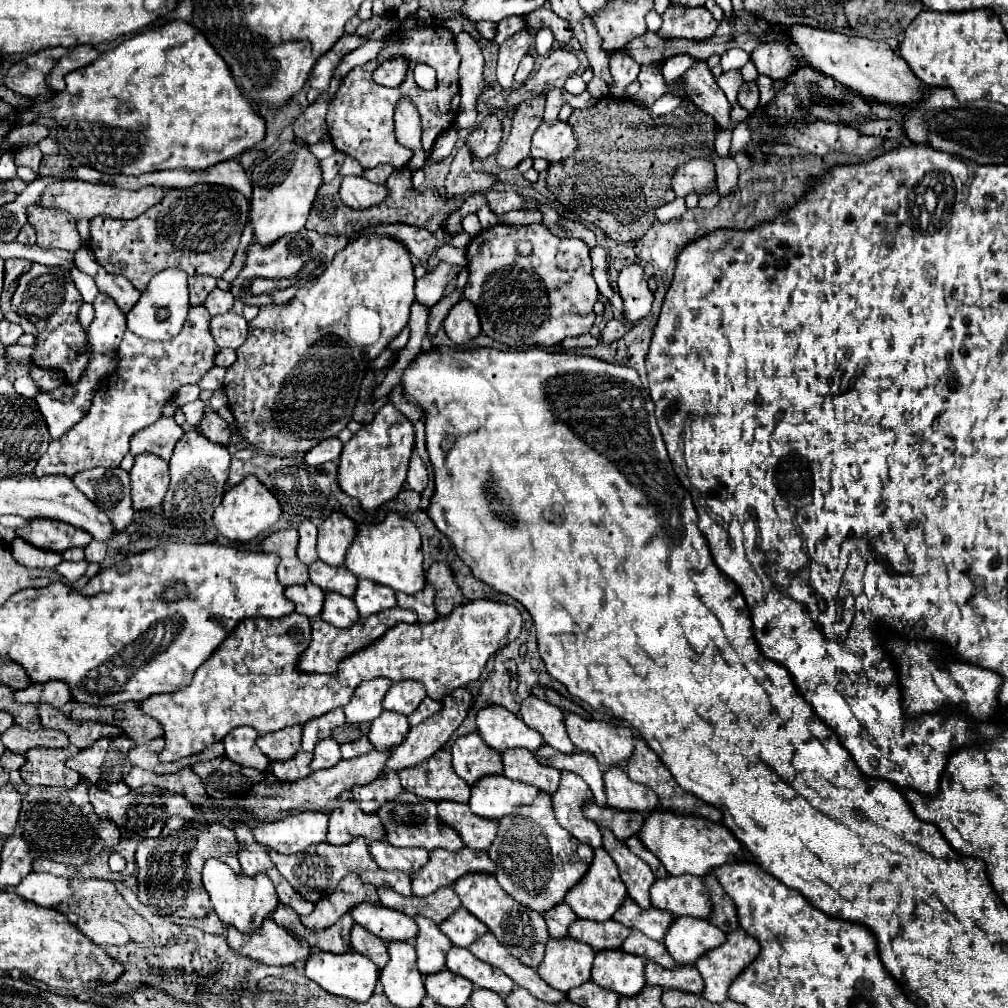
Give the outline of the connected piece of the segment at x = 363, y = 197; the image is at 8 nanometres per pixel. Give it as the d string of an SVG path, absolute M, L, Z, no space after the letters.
M344 176L340 184L340 198L354 210L364 210L386 198L388 190L384 184L374 184L364 176Z

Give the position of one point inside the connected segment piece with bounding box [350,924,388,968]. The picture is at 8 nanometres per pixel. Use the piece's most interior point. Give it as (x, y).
(362, 941)

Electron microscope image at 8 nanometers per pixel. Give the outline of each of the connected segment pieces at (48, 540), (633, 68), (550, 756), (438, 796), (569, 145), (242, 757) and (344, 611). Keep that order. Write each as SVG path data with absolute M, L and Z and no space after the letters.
M32 518L26 526L16 528L16 536L38 546L44 550L64 552L72 546L88 546L92 536L84 530L78 530L76 526L70 526L60 520L48 520L48 518Z
M614 52L614 54L610 56L610 74L612 74L610 94L612 94L614 98L618 98L618 100L630 98L630 96L626 94L626 86L636 80L638 70L640 70L640 64L636 64L630 56L620 54L620 52Z
M540 746L536 752L536 758L542 762L546 758L548 766L554 766L558 770L570 770L578 776L584 778L584 782L590 786L596 804L604 806L606 804L606 794L604 794L604 782L602 782L602 768L596 762L596 758L588 752L574 752L574 754L564 754L556 748L550 746Z
M440 748L434 756L426 758L424 762L404 768L398 772L402 788L418 794L420 798L428 800L454 800L454 802L468 802L470 800L470 786L458 774L454 774L450 752Z
M556 118L552 124L542 122L532 138L532 158L544 158L550 164L564 162L578 150L578 138L570 122Z
M240 726L236 730L232 730L222 742L226 746L226 756L240 764L240 766L250 766L250 768L258 768L258 770L266 770L268 768L268 756L258 748L256 744L258 732L252 726Z
M326 594L320 618L336 628L348 628L360 618L360 614L356 614L356 606L352 606L352 598L342 594Z

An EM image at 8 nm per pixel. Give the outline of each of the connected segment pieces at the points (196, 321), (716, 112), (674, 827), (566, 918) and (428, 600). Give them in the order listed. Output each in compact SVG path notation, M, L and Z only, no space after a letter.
M190 306L180 334L168 342L140 338L126 330L118 348L118 366L106 380L102 380L88 414L58 440L50 442L50 448L38 460L34 474L66 474L72 478L80 470L120 466L130 450L130 436L154 424L162 416L164 404L174 398L180 386L198 384L214 366L218 350L220 348L210 332L210 314L204 306Z
M696 62L684 76L684 88L688 98L706 114L712 114L720 128L734 128L736 124L730 118L732 104L724 96L724 92L716 86L712 72L708 70L706 62Z
M668 810L648 812L638 832L638 838L666 866L668 874L672 876L680 876L680 874L706 876L712 872L714 866L746 858L744 846L734 838L734 834L722 822L712 822L706 818L696 818L696 816L672 814Z
M560 902L556 906L552 906L550 910L544 912L546 924L548 924L548 932L552 938L562 938L568 934L568 926L576 920L576 914L572 912L572 908L566 902Z
M426 584L424 590L408 596L408 594L396 594L398 606L400 608L408 608L414 610L418 614L418 622L420 624L428 624L432 620L436 620L436 610L434 610L434 586Z

